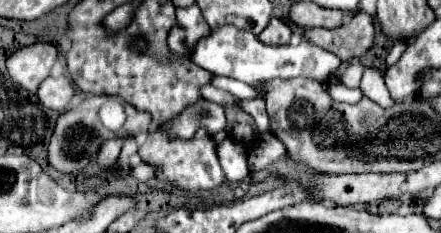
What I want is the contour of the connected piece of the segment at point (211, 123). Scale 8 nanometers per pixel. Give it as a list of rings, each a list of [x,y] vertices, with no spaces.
[[[200,100],[198,104],[188,106],[178,118],[162,124],[162,128],[178,138],[192,138],[198,128],[206,128],[210,134],[216,134],[226,128],[226,112],[220,104]]]

